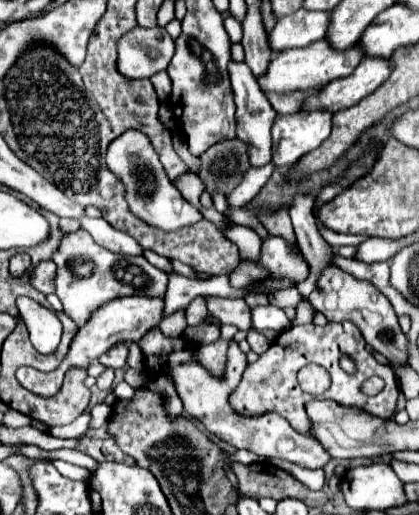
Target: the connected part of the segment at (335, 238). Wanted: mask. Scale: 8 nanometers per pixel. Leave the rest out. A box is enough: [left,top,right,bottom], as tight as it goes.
[322,229,366,247]

